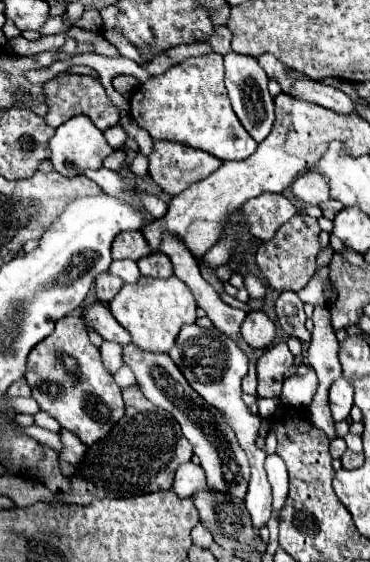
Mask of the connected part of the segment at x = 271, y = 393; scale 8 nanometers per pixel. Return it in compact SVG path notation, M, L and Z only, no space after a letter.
M285 342L271 346L257 360L257 396L259 398L279 398L285 372L293 366L293 354Z

